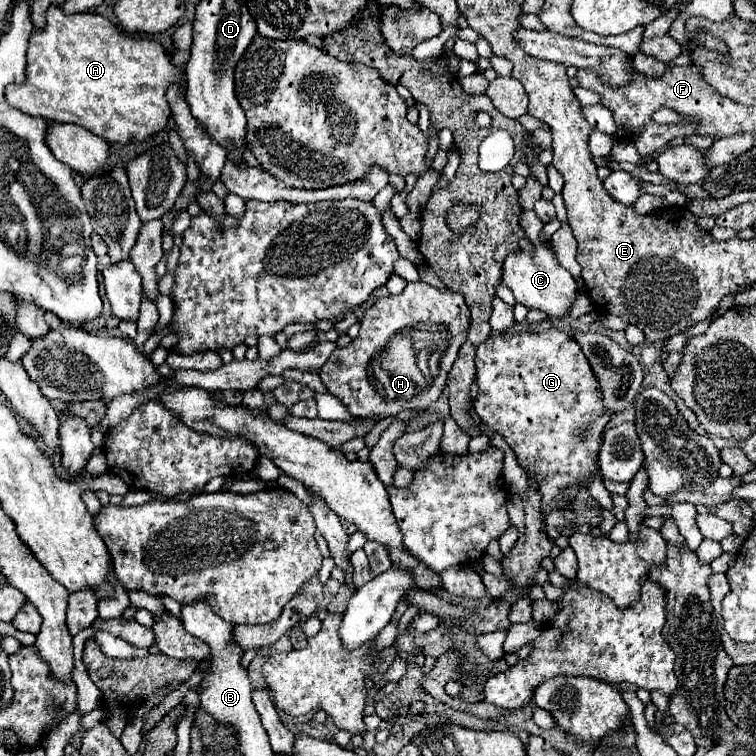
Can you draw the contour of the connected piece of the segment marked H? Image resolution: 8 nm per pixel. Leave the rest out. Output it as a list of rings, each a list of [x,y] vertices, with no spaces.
[[[411,282],[401,294],[379,298],[359,322],[361,330],[347,348],[335,348],[321,368],[321,380],[327,390],[337,396],[345,408],[357,418],[383,420],[403,410],[423,410],[431,406],[443,392],[447,374],[463,346],[469,330],[469,308],[463,296],[451,288],[439,290],[425,282]]]

